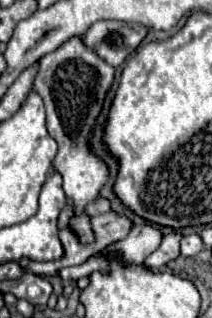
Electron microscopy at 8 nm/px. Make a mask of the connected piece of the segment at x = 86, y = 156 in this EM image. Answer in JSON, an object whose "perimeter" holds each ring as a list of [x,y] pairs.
{"perimeter":[[[73,37],[65,41],[57,51],[47,53],[39,59],[39,73],[33,83],[33,89],[43,97],[47,109],[47,131],[59,143],[53,171],[63,175],[63,191],[67,199],[75,205],[75,217],[71,219],[71,227],[83,243],[93,241],[91,221],[83,213],[83,209],[87,203],[99,197],[99,189],[109,179],[107,165],[89,151],[87,139],[103,109],[103,101],[113,83],[113,75],[115,69],[111,65],[107,65],[91,49],[87,49],[81,37]]]}

